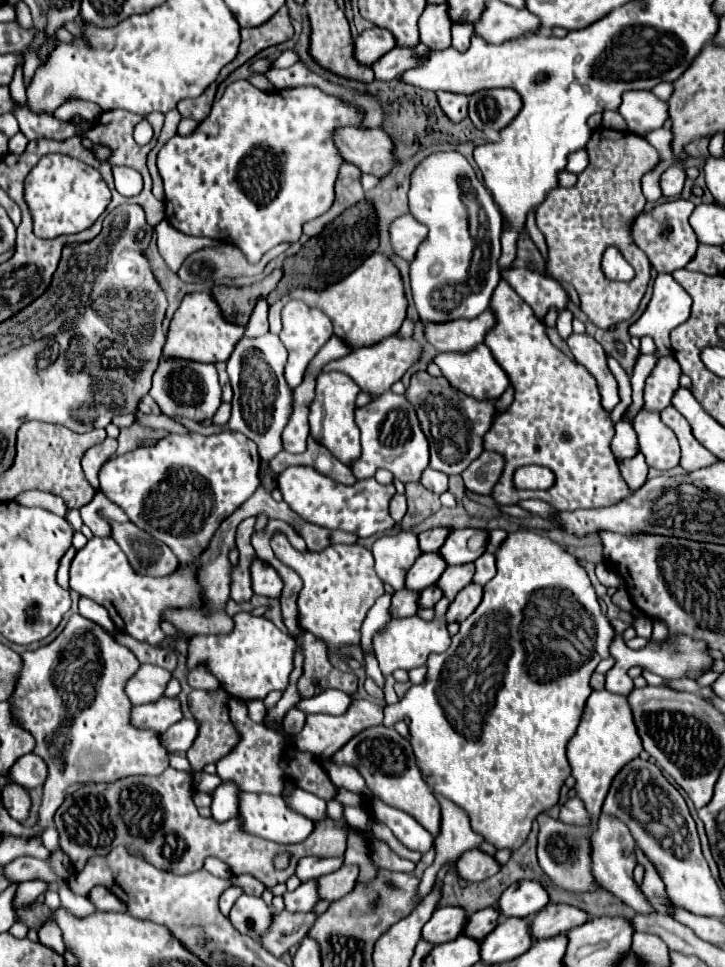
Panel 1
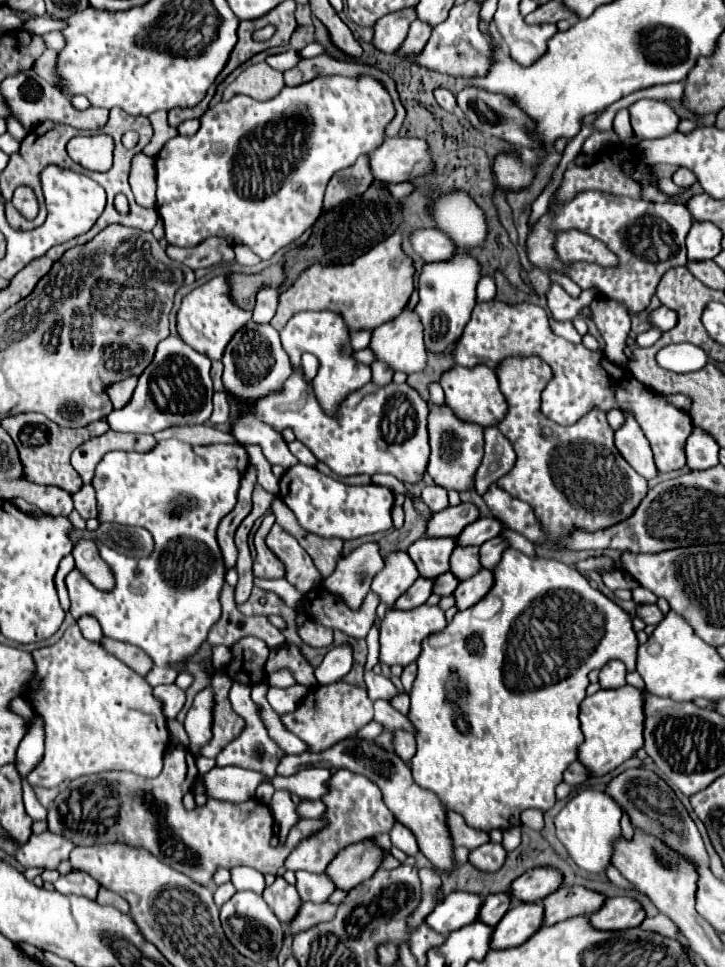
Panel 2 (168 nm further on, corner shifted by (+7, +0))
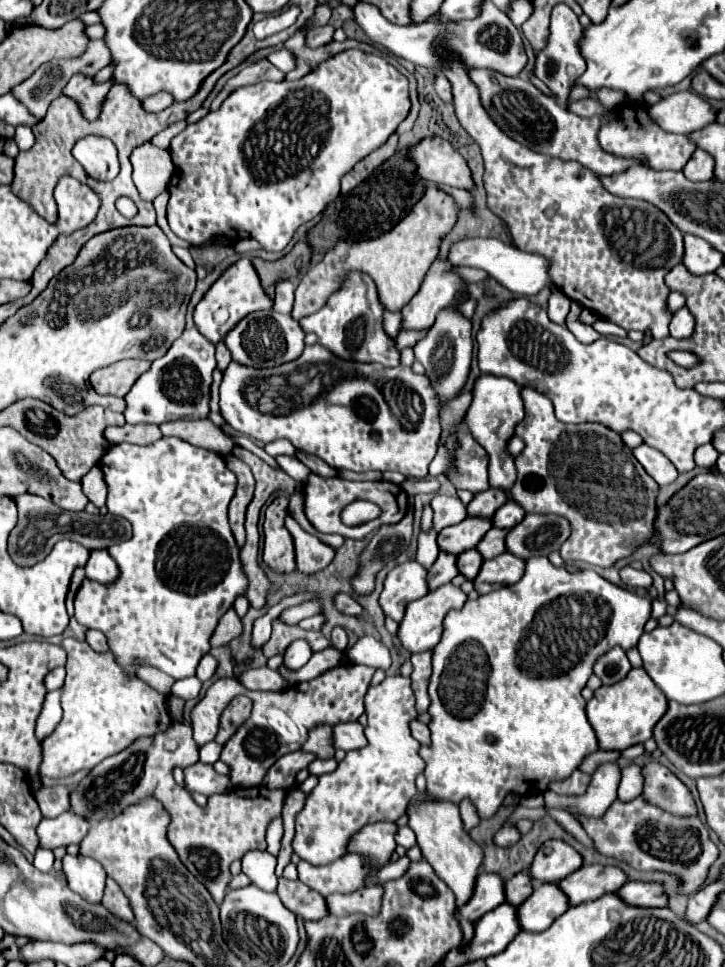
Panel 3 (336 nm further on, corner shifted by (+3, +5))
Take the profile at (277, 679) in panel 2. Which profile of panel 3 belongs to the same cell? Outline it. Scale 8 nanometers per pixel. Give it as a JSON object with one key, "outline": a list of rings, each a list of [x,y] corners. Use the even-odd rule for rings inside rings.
{"outline":[[[297,640],[287,648],[287,652],[283,656],[283,666],[289,668],[291,672],[295,672],[295,670],[299,670],[301,666],[305,666],[309,662],[311,654],[313,652],[311,652],[309,644],[305,640]]]}

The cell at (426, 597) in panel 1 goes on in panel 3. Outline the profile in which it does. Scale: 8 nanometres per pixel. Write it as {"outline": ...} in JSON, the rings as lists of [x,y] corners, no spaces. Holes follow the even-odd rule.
{"outline":[[[467,550],[463,554],[457,556],[457,568],[459,568],[459,574],[463,574],[467,580],[473,580],[481,568],[481,562],[479,560],[479,552],[475,550]]]}

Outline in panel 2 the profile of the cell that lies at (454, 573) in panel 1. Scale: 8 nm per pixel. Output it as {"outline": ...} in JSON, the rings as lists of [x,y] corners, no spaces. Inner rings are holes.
{"outline":[[[459,547],[451,555],[451,573],[455,577],[469,579],[481,569],[479,565],[479,547]]]}

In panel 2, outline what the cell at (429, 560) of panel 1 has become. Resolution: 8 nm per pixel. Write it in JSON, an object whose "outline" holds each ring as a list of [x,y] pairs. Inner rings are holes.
{"outline":[[[421,537],[409,547],[409,555],[423,577],[435,579],[449,571],[449,557],[455,547],[457,537]]]}

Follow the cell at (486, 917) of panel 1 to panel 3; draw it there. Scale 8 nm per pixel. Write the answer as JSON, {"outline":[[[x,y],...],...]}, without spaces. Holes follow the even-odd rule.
{"outline":[[[519,872],[505,882],[505,900],[511,906],[523,904],[531,896],[531,892],[533,892],[533,884],[531,884],[531,876],[527,876],[527,872]]]}

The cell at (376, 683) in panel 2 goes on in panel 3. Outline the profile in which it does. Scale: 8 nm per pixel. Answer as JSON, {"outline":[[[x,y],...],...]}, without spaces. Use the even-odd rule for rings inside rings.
{"outline":[[[387,676],[381,684],[371,686],[365,696],[365,714],[369,716],[369,724],[365,728],[367,746],[347,752],[345,760],[339,762],[335,772],[319,776],[319,784],[305,800],[303,810],[297,814],[295,838],[291,844],[293,844],[293,852],[309,864],[325,866],[341,858],[345,854],[347,840],[359,828],[371,822],[395,822],[397,818],[405,814],[405,808],[407,808],[405,804],[417,792],[415,776],[423,772],[423,760],[419,756],[421,744],[411,736],[411,730],[409,730],[409,722],[417,718],[415,696],[411,692],[411,680],[403,676]]]}

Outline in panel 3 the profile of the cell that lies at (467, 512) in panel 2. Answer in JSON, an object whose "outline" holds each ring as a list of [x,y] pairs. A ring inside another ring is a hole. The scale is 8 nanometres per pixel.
{"outline":[[[485,490],[473,496],[473,500],[465,506],[467,516],[477,516],[477,518],[491,518],[497,508],[501,508],[507,502],[503,490]]]}

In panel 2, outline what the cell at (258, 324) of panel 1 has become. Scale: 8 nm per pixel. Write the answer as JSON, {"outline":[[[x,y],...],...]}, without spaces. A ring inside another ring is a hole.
{"outline":[[[263,289],[257,295],[257,305],[253,311],[253,321],[269,323],[279,305],[279,289]]]}

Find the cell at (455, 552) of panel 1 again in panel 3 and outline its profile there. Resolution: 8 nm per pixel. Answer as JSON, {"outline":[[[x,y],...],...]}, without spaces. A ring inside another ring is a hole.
{"outline":[[[505,502],[497,512],[495,512],[495,516],[491,518],[491,522],[493,522],[493,526],[495,528],[503,528],[503,530],[509,530],[509,528],[513,528],[513,526],[517,526],[521,520],[523,520],[523,508],[517,504],[517,502]]]}

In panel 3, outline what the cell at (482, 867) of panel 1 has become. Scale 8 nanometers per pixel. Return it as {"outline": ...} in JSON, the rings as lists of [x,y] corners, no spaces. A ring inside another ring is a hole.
{"outline":[[[503,824],[501,830],[493,836],[493,842],[495,842],[495,846],[499,846],[499,848],[509,848],[509,846],[517,844],[519,838],[521,838],[521,836],[519,836],[519,832],[517,832],[515,826]]]}

